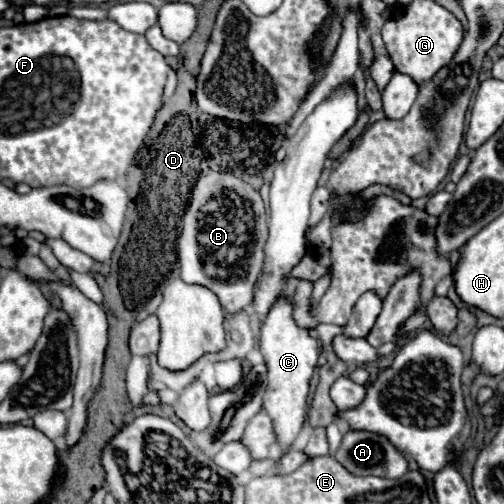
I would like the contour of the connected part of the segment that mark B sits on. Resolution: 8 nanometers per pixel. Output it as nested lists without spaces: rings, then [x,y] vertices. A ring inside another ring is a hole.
[[[202,172],[180,226],[178,262],[182,280],[210,288],[228,314],[238,312],[252,302],[252,288],[264,264],[266,238],[266,208],[260,192],[234,174]]]

